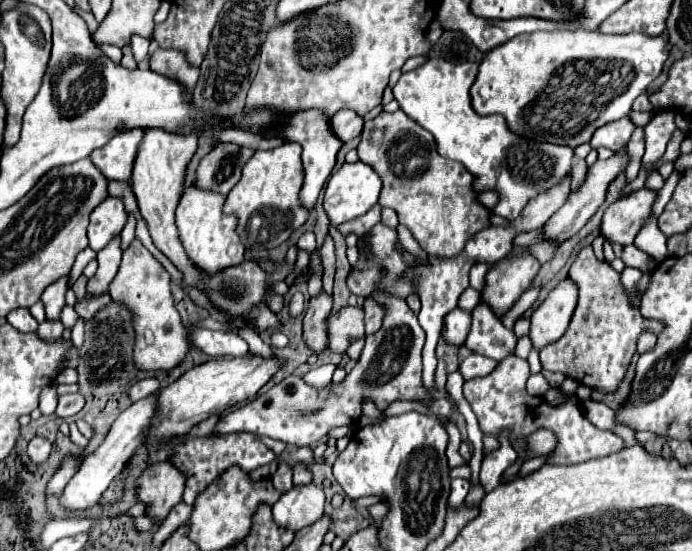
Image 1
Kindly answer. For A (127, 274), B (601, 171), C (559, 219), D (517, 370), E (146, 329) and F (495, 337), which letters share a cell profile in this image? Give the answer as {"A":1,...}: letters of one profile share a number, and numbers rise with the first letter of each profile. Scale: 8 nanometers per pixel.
{"A":1,"B":2,"C":2,"D":3,"E":1,"F":4}

